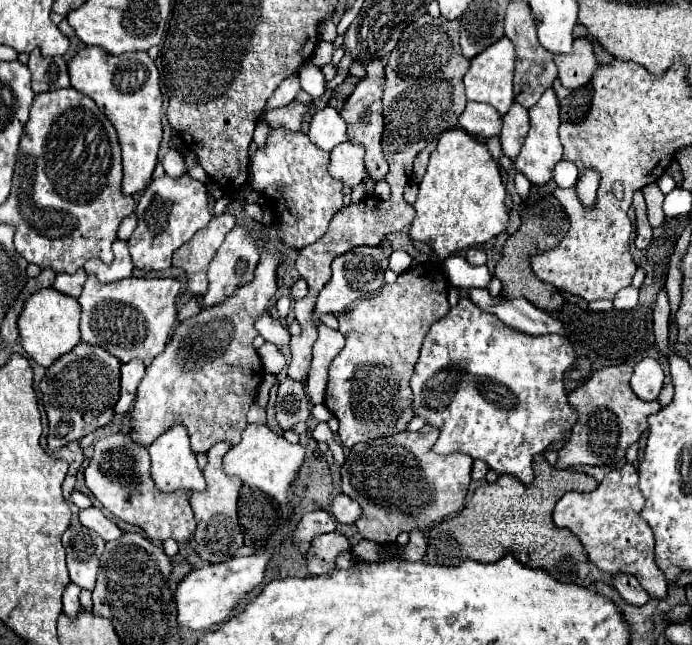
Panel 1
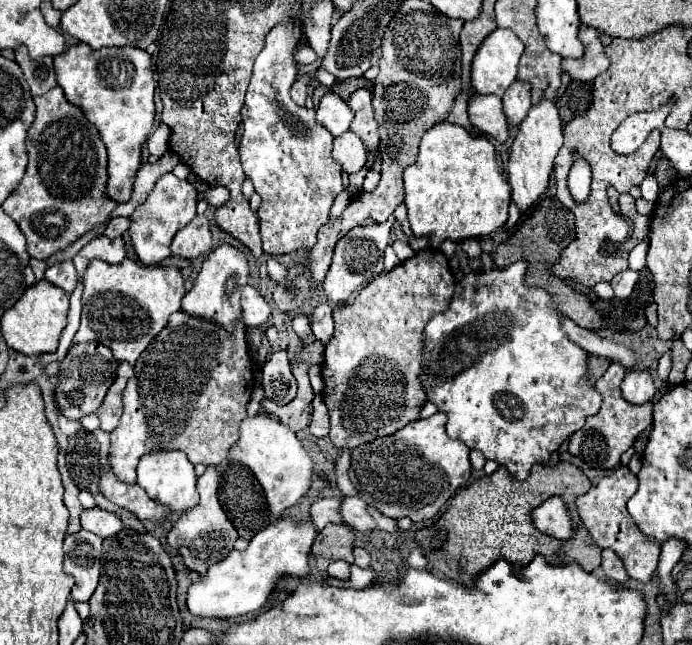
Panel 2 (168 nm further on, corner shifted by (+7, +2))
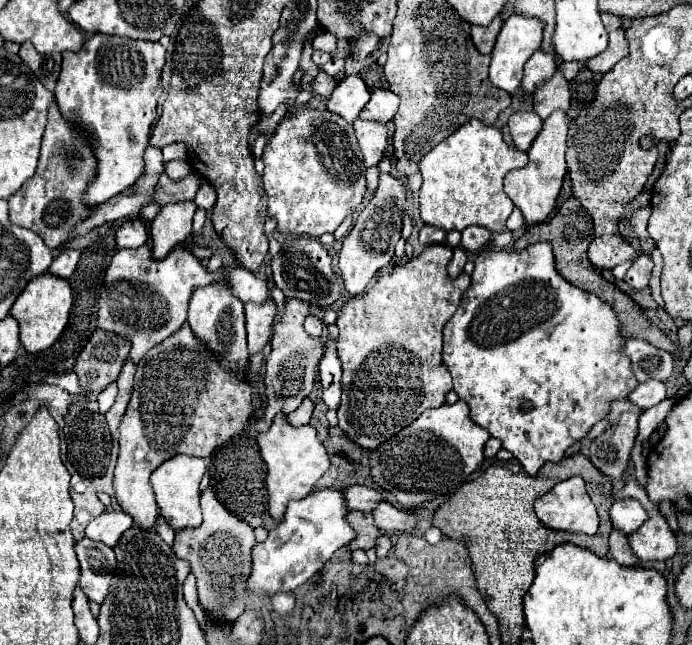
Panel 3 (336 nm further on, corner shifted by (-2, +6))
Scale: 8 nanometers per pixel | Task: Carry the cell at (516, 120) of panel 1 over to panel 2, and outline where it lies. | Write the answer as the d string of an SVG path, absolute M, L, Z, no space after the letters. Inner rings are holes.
M514 81L504 97L504 111L506 111L506 119L510 125L520 125L528 113L528 109L532 107L530 103L530 83L528 81Z

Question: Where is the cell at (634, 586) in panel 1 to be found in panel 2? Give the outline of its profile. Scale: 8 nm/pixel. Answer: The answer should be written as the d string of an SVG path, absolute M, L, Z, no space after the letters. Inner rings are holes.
M612 549L602 551L602 569L604 569L606 577L616 581L616 583L624 583L628 579L624 563L618 559L618 555Z

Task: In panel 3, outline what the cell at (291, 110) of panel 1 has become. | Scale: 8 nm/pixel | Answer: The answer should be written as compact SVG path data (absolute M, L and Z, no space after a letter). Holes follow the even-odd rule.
M319 69L319 75L311 83L311 89L323 97L329 97L335 87L337 87L337 81L333 77L329 77L323 69Z

